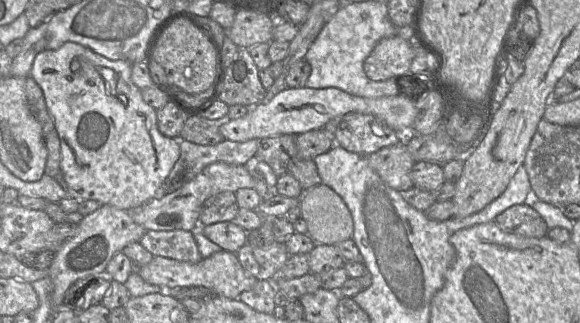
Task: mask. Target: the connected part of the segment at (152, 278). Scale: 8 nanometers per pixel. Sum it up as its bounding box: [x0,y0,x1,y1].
[135,250,258,299]

